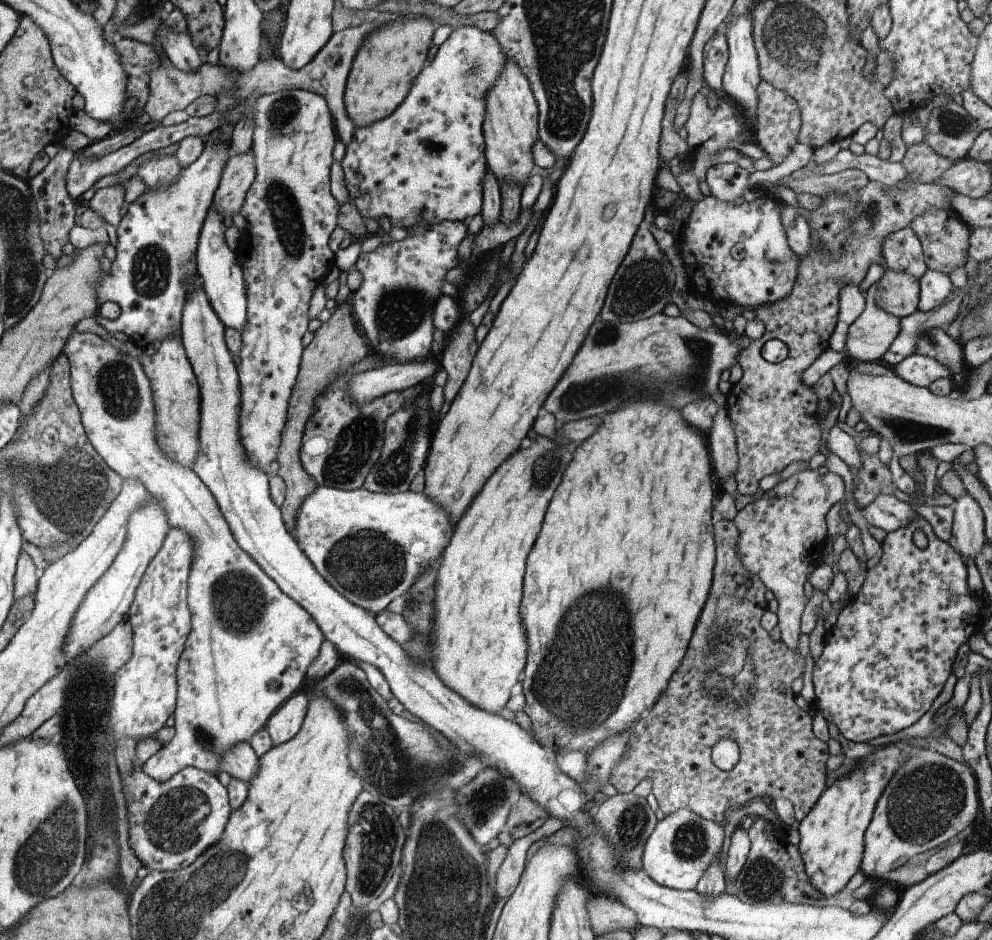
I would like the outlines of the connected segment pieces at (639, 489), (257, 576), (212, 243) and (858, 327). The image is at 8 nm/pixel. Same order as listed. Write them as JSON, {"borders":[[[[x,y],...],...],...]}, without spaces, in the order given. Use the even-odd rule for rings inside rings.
{"borders":[[[[640,399],[638,402],[623,404],[622,408],[616,409],[614,414],[605,415],[601,427],[589,438],[584,441],[582,446],[579,446],[573,453],[570,464],[565,468],[562,482],[553,494],[552,500],[550,501],[549,507],[547,508],[536,544],[528,556],[528,562],[526,562],[526,576],[524,576],[524,598],[522,598],[522,606],[520,606],[520,616],[522,616],[522,624],[526,628],[526,642],[528,642],[528,658],[525,669],[522,674],[523,694],[525,696],[526,705],[523,711],[530,717],[531,720],[531,732],[532,736],[538,741],[544,748],[553,750],[557,755],[564,754],[566,751],[578,751],[584,754],[591,753],[598,745],[601,745],[607,738],[613,736],[614,733],[622,733],[628,731],[630,724],[638,720],[638,716],[644,712],[644,710],[650,710],[652,704],[660,698],[660,695],[666,690],[670,678],[675,674],[676,669],[681,665],[682,659],[686,654],[689,642],[691,641],[698,617],[702,612],[703,606],[708,600],[708,595],[712,586],[712,580],[714,576],[714,565],[715,558],[717,557],[717,550],[715,549],[715,528],[712,526],[712,520],[710,520],[710,514],[714,508],[715,501],[718,497],[718,490],[716,488],[716,482],[714,478],[713,466],[711,465],[711,456],[709,455],[709,447],[706,441],[706,437],[701,431],[690,426],[685,418],[682,418],[681,411],[677,409],[671,409],[666,405],[660,406],[660,404],[654,404],[652,399],[643,400]],[[556,666],[622,666],[618,670],[608,670],[608,668],[556,668]],[[554,728],[586,728],[586,730],[594,730],[594,732],[582,732],[582,730],[564,730],[564,744],[570,744],[570,746],[558,746],[562,742],[558,742],[558,730]]],[[[72,332],[63,353],[69,358],[73,398],[80,407],[81,421],[89,441],[123,479],[139,480],[165,508],[171,528],[185,530],[195,544],[195,560],[192,561],[187,590],[191,631],[178,665],[179,693],[177,712],[174,713],[176,734],[162,750],[144,756],[142,768],[148,776],[159,781],[168,781],[186,767],[198,767],[217,775],[221,771],[221,758],[227,750],[239,742],[249,742],[254,734],[265,728],[280,706],[300,690],[308,667],[318,656],[325,634],[313,615],[290,598],[253,557],[242,550],[205,482],[191,468],[175,463],[162,452],[155,437],[157,414],[154,414],[152,404],[151,380],[144,374],[140,360],[116,351],[92,332]],[[272,682],[279,684],[275,690],[270,688]]],[[[210,208],[205,224],[201,230],[200,242],[197,246],[197,274],[202,280],[203,291],[209,299],[210,306],[225,326],[243,329],[247,321],[247,288],[242,267],[237,256],[230,250],[224,237],[229,222],[214,208]]],[[[874,288],[867,291],[862,314],[850,325],[845,340],[848,356],[861,362],[876,362],[901,331],[900,319],[877,307]]]]}

